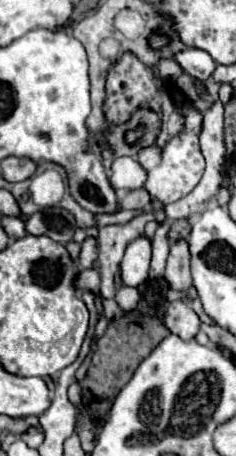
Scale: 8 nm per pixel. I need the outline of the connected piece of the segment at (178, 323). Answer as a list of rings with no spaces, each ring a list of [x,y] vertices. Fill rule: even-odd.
[[[172,301],[166,307],[166,317],[164,317],[166,327],[176,333],[182,339],[194,339],[198,329],[200,329],[200,319],[198,315],[192,311],[190,305],[182,303],[182,301]]]

